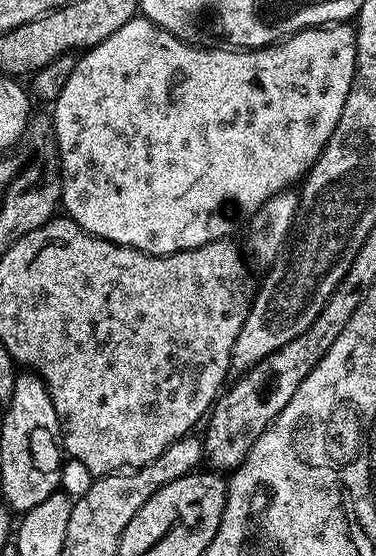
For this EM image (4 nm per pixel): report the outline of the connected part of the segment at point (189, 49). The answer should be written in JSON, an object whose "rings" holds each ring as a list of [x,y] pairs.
{"rings":[[[143,17],[126,21],[122,29],[110,33],[106,41],[88,48],[77,58],[74,73],[70,73],[50,111],[56,130],[63,210],[68,210],[65,211],[67,218],[73,219],[88,235],[145,251],[148,255],[173,255],[179,251],[198,249],[216,239],[228,239],[231,231],[244,218],[245,222],[270,197],[289,190],[297,181],[303,180],[315,165],[326,141],[330,141],[330,133],[334,133],[334,125],[338,125],[338,117],[342,117],[342,105],[346,105],[355,72],[356,33],[347,22],[307,27],[305,31],[295,31],[287,39],[271,43],[268,47],[229,49],[184,43]]]}

